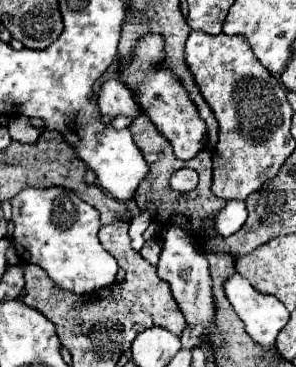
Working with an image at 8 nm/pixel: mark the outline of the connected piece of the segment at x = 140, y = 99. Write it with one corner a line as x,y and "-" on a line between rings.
147,35
145,39
141,39
141,43
135,49
133,59
121,71
121,79
127,87
131,87
137,103
141,103
141,109
151,117
153,125
169,139
169,143
173,145
175,157
181,161
189,161
199,151
205,149
207,127
205,127
205,121
199,119
197,107
189,99
185,87
181,87
181,83
175,79
173,73
169,73
167,69
161,67
161,59
163,59
161,49
163,49
161,35

